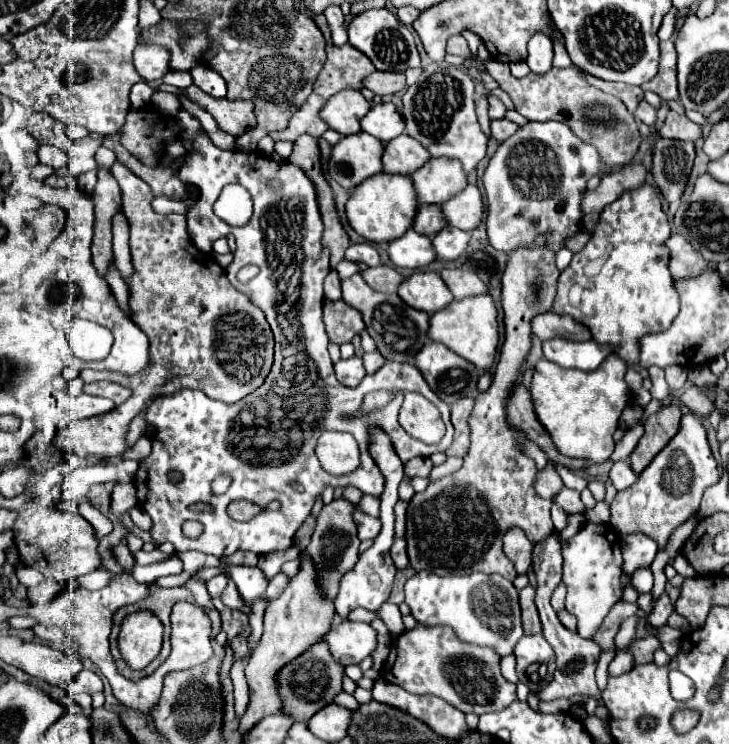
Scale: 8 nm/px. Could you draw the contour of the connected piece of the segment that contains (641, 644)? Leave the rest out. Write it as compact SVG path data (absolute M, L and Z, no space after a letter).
M647 636L643 640L639 640L635 646L633 646L633 656L635 656L635 666L637 664L645 664L645 662L651 662L653 660L653 650L659 648L659 640L653 638L653 636Z

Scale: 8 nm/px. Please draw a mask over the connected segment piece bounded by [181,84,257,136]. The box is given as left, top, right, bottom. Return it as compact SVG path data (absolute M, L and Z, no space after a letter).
M191 84L181 94L185 94L191 102L205 108L217 120L221 130L225 130L233 136L241 136L247 130L253 130L257 125L254 104L249 100L231 102L227 98L213 98L213 96L205 94L203 90L199 90L195 84Z

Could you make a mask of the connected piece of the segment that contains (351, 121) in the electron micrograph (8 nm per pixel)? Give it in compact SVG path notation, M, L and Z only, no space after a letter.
M341 90L325 102L319 116L331 130L347 136L361 130L359 120L369 112L369 108L369 102L359 90Z

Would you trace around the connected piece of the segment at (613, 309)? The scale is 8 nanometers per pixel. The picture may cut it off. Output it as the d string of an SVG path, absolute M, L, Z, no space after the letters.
M649 184L627 190L621 194L621 198L603 208L591 240L581 252L573 254L571 264L561 272L553 312L569 314L577 322L589 326L589 330L593 330L595 342L617 346L617 356L629 366L637 366L637 358L641 356L641 338L667 330L679 312L679 296L673 288L673 278L667 268L669 250L665 246L665 240L669 236L671 226L663 212L657 190Z

